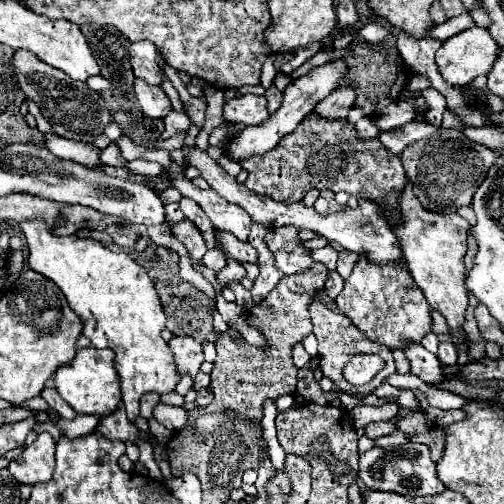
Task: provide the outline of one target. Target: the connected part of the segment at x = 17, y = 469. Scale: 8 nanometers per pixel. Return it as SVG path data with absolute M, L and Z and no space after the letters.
M37 434L35 442L29 444L17 460L9 462L9 472L21 482L33 486L35 482L51 480L55 470L55 440L51 434Z

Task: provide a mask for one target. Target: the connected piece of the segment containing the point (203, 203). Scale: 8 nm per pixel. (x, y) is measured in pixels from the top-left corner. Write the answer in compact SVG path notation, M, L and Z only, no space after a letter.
M175 162L169 168L165 168L165 172L171 174L173 186L177 190L181 190L183 196L193 198L205 210L205 214L209 216L209 220L213 222L215 228L219 228L223 232L231 232L241 242L245 242L249 238L251 218L247 216L247 212L243 212L243 208L223 200L211 188L209 190L201 190L201 188L193 186L191 180L183 178L183 170Z

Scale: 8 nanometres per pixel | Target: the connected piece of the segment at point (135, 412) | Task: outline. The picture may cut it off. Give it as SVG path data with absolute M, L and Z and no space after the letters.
M19 222L21 230L27 238L29 246L29 268L43 274L45 278L53 280L61 292L65 294L69 306L83 322L83 336L91 340L95 348L111 348L115 352L115 368L121 378L121 392L123 392L123 404L127 418L133 422L139 416L139 402L141 396L155 392L159 396L169 394L179 384L179 372L175 366L173 352L169 350L167 342L161 338L161 330L165 328L165 314L159 302L159 296L153 288L153 282L149 280L147 272L129 256L129 254L117 254L107 250L103 244L95 240L81 240L75 236L55 236L51 234L49 226L43 222Z

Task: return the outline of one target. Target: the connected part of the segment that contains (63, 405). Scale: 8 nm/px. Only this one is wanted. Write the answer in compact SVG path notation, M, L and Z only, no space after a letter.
M45 388L45 390L41 392L41 396L47 400L47 404L49 404L59 416L63 416L63 418L67 418L67 420L71 420L71 418L77 416L77 412L59 396L59 392L57 392L55 388Z

